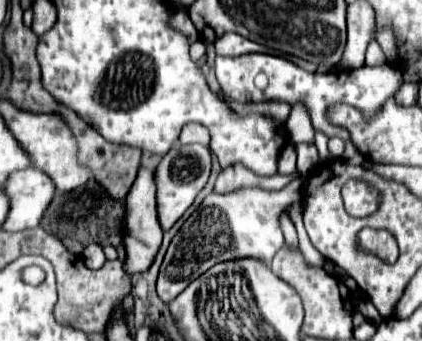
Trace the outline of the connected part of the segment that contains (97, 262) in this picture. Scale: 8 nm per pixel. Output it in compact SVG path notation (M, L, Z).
M88 245L82 257L84 257L84 263L86 263L90 269L100 269L100 265L104 265L104 261L106 261L104 251L102 251L100 245Z

